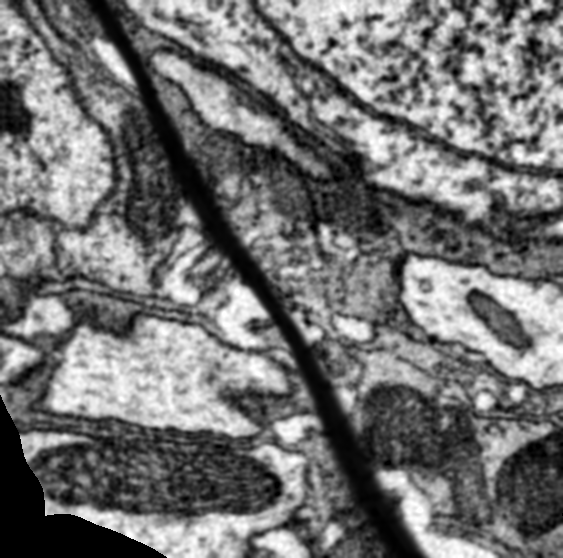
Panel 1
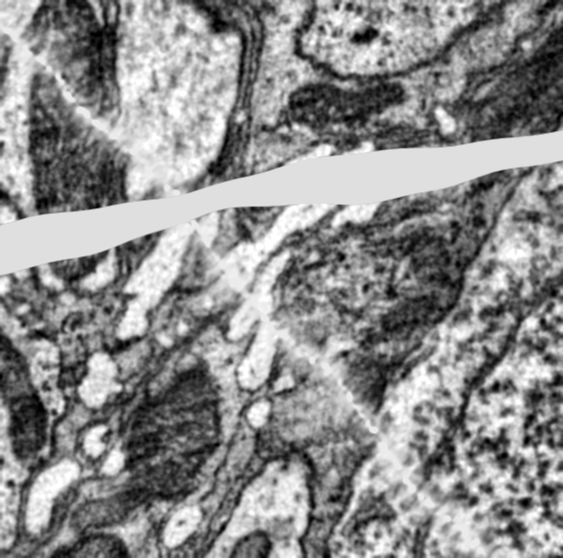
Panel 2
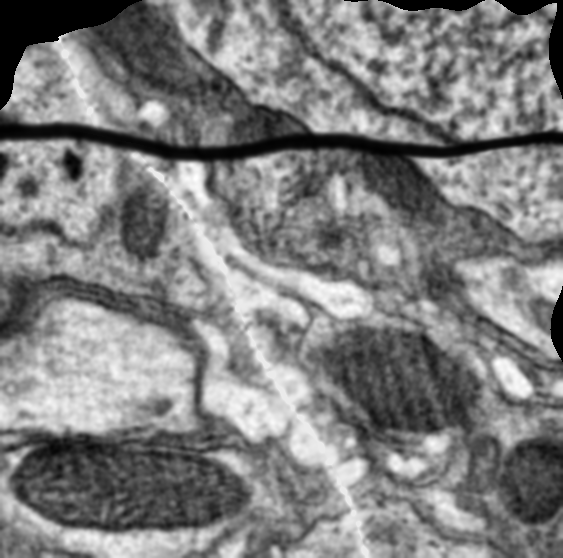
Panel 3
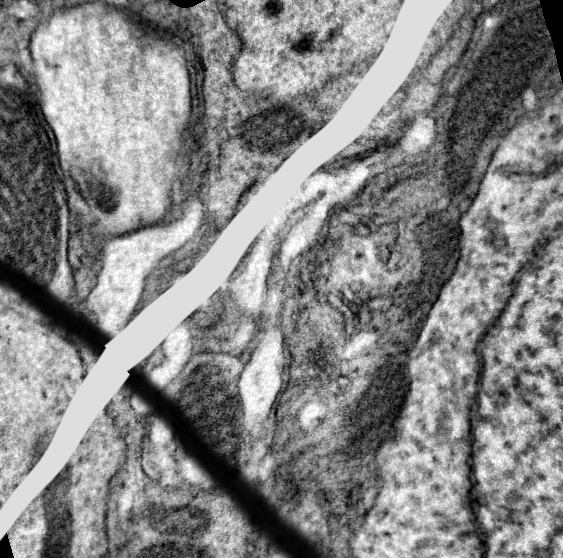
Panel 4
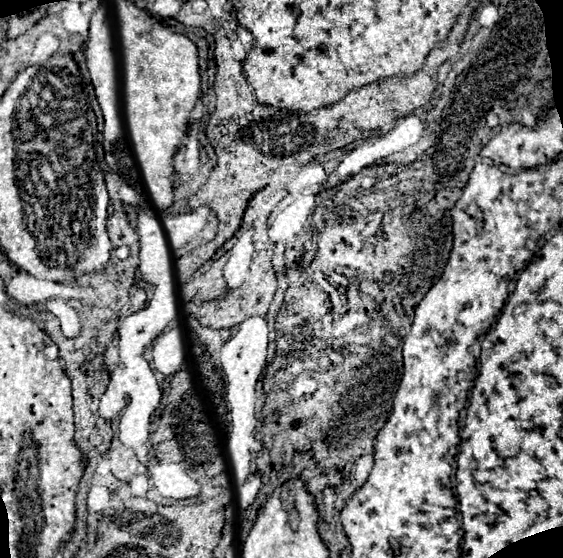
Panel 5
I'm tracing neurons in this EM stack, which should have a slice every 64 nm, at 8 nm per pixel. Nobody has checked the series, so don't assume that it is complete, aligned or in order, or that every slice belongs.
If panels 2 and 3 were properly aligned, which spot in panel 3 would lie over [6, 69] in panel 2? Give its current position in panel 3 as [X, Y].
[77, 553]

